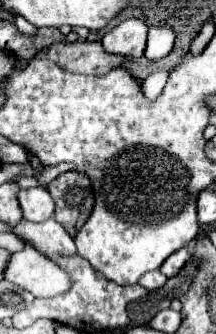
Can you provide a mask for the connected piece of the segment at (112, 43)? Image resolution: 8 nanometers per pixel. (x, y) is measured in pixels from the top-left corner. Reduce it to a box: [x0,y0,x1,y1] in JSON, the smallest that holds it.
[103,20,147,58]

